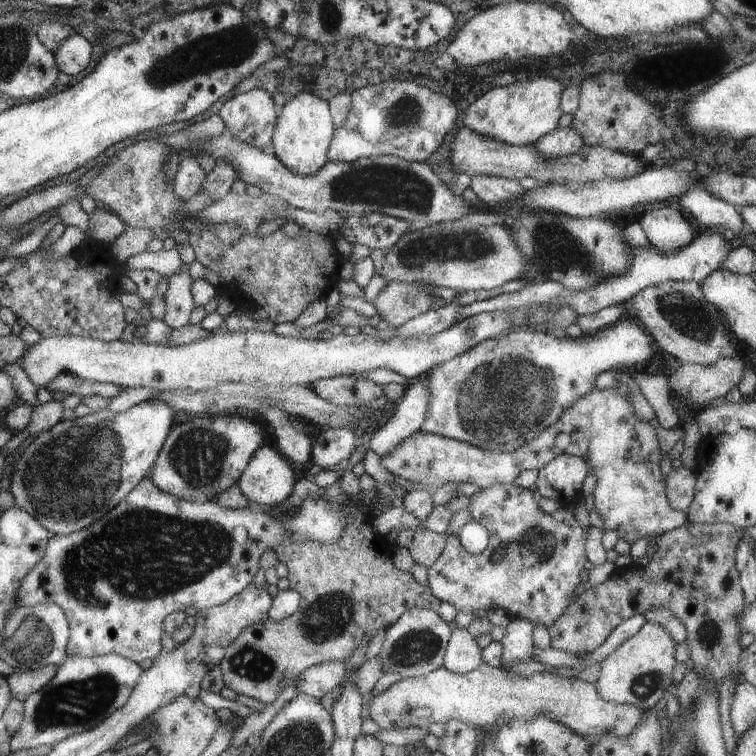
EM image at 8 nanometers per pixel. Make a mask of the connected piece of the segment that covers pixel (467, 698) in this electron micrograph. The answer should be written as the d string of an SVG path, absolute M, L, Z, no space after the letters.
M485 663L468 674L457 674L441 667L423 676L403 678L372 698L369 710L369 718L380 729L386 730L409 727L428 730L434 722L445 724L450 720L460 720L470 724L475 733L487 733L496 728L498 718L509 721L546 716L552 722L594 739L604 735L604 732L612 732L616 736L632 735L640 720L644 719L644 709L604 701L594 684L584 682L577 676L565 678L562 674L556 675L546 670L525 677L509 668L494 668Z

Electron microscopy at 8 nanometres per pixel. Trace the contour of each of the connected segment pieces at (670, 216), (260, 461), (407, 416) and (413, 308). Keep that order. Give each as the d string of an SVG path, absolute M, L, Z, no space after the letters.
M673 203L650 207L639 222L653 246L662 250L685 248L695 237L692 226Z
M264 446L252 456L238 488L248 501L277 508L295 488L294 470L284 456L270 446Z
M423 378L412 381L407 386L406 395L396 404L392 419L388 420L373 435L367 448L372 454L384 458L394 452L396 446L401 446L406 438L419 431L422 422L426 420L426 408L430 402L430 394Z
M387 282L373 305L382 320L398 328L410 318L431 310L435 298L432 290L434 287L424 282Z

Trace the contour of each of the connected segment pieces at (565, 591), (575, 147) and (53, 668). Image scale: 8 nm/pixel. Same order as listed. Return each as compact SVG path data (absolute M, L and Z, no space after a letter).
M513 483L492 484L492 486L484 487L483 491L467 497L470 498L470 504L466 506L466 510L470 512L472 521L482 524L482 526L488 530L489 544L483 552L470 553L462 547L457 535L449 536L444 551L440 554L438 560L428 569L428 581L431 592L434 593L435 597L438 597L441 602L448 602L454 605L457 611L466 610L474 613L502 608L511 619L528 620L534 626L544 625L546 628L550 628L551 625L575 603L579 595L578 592L580 592L580 590L577 590L576 586L580 584L580 574L582 574L582 568L584 568L584 564L586 564L586 560L588 560L588 558L586 558L586 546L584 546L584 544L586 544L587 531L582 530L582 526L576 522L573 510L568 510L566 507L559 507L555 512L552 512L552 514L546 514L546 512L543 512L540 508L539 502L534 500L533 492L526 488L519 488Z
M569 125L555 128L554 131L540 138L534 147L543 157L551 159L576 154L584 145L582 135L577 133L572 125Z
M59 664L45 665L44 667L28 670L27 672L14 671L9 676L11 682L13 697L26 703L27 700L45 686L58 672Z

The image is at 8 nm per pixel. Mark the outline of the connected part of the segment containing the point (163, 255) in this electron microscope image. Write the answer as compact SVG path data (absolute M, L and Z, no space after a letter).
M173 247L171 250L149 253L147 251L135 256L130 256L125 267L135 270L152 270L158 272L162 277L172 277L183 263L178 248Z

